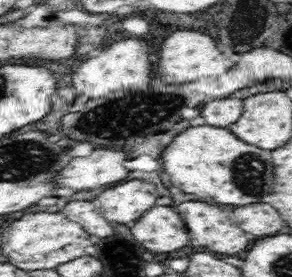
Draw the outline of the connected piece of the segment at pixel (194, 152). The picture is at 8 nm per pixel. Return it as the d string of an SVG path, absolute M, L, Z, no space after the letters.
M192 124L180 132L172 144L162 152L164 170L170 182L186 194L198 196L208 204L254 204L260 202L264 194L272 192L274 182L274 164L268 150L242 142L229 128L210 126L209 124Z

